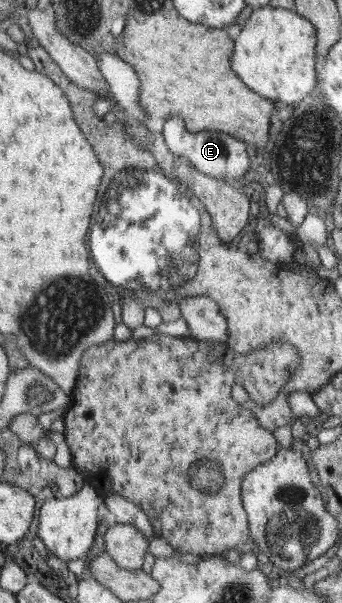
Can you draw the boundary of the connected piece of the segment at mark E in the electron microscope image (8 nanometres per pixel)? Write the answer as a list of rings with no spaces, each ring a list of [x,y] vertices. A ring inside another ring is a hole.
[[[171,116],[165,120],[163,131],[166,147],[179,158],[187,158],[200,172],[205,175],[225,180],[233,181],[245,175],[251,165],[247,154],[247,145],[233,135],[227,135],[222,131],[199,131],[197,133],[186,130],[184,121],[179,116]]]

